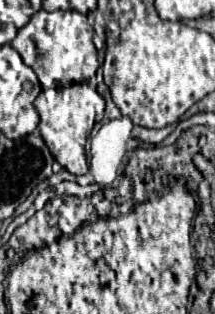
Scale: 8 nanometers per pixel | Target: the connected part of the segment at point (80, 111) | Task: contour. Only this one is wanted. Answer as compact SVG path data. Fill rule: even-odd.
M81 82L81 84L71 84L71 86L65 86L65 88L43 90L35 100L35 110L41 118L39 120L41 138L45 140L53 158L63 168L67 168L71 174L75 174L75 176L85 174L89 170L85 150L87 136L93 130L97 114L103 114L105 100L97 94L97 90L93 90L89 84Z

